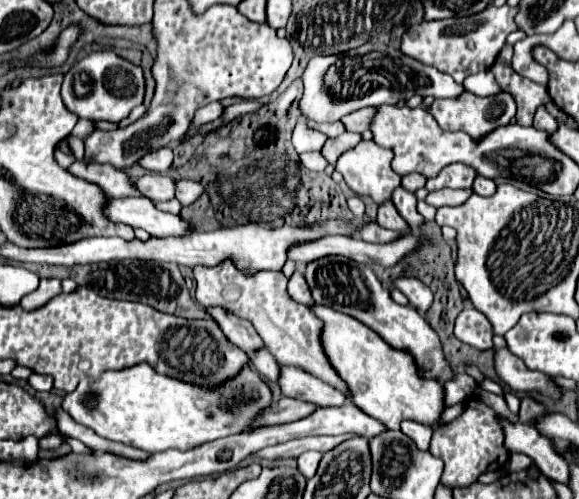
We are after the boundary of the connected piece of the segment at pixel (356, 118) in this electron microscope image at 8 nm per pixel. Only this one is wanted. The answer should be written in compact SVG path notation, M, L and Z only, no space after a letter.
M362 108L362 110L356 110L348 116L342 118L346 130L350 132L366 132L368 130L368 122L372 120L372 114L376 114L376 108Z

